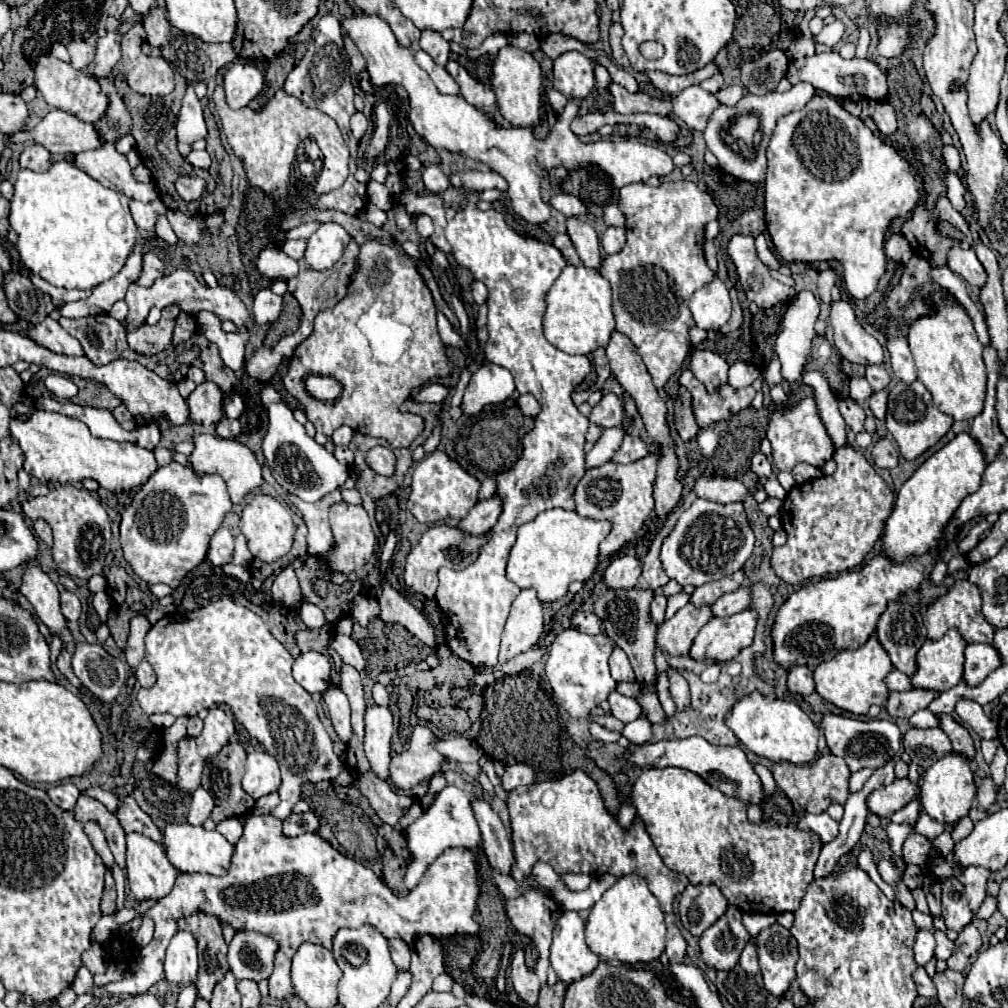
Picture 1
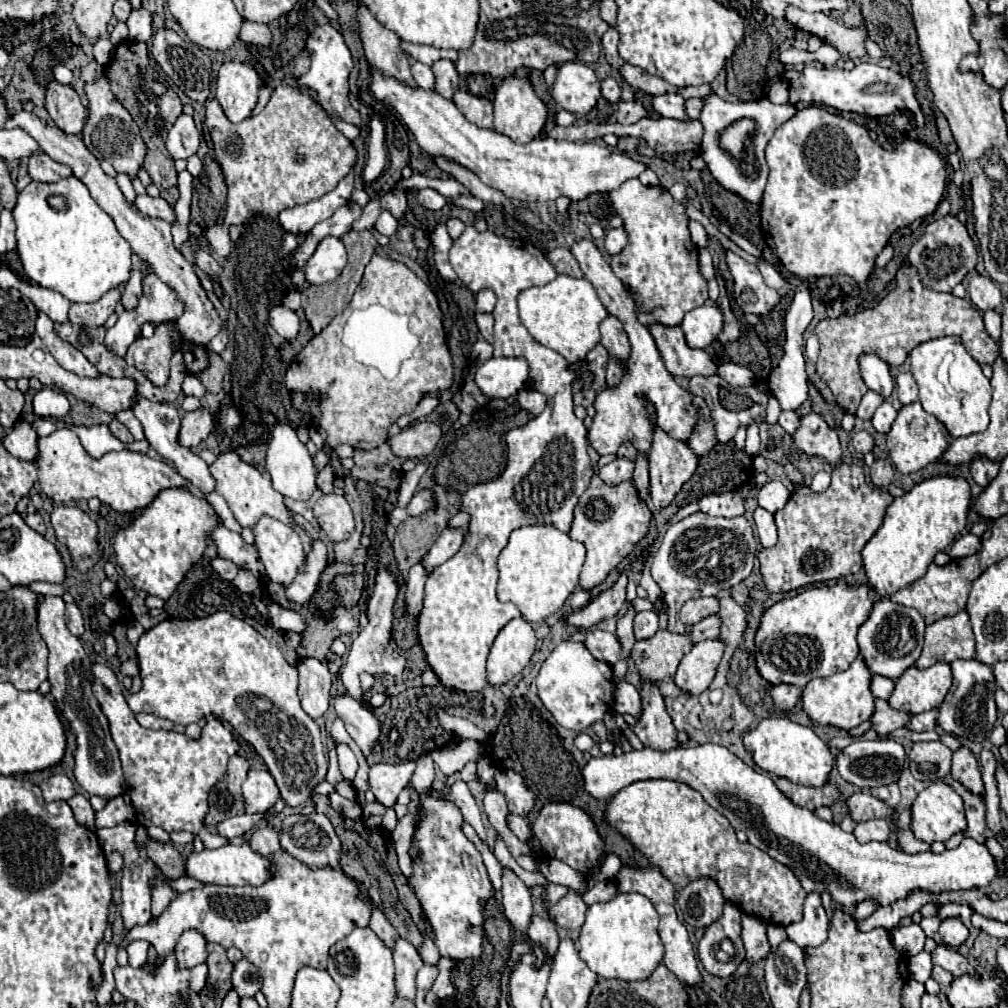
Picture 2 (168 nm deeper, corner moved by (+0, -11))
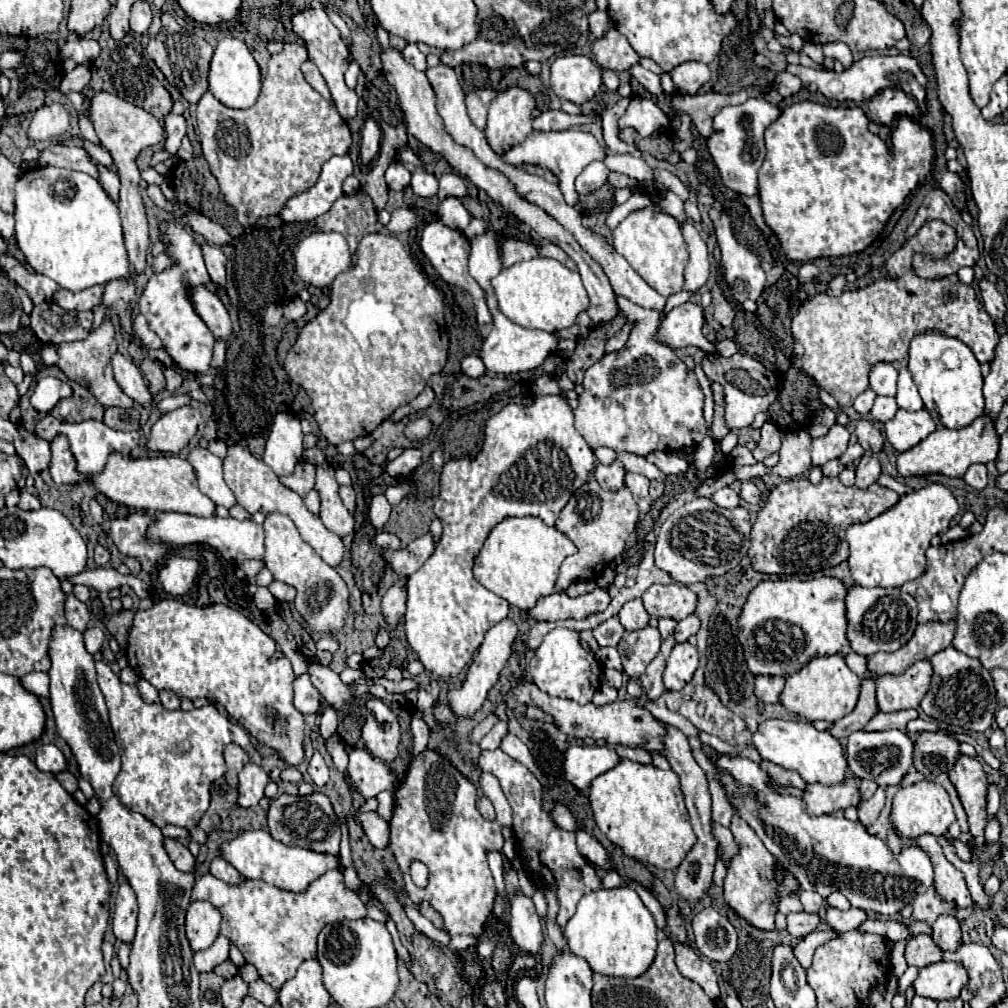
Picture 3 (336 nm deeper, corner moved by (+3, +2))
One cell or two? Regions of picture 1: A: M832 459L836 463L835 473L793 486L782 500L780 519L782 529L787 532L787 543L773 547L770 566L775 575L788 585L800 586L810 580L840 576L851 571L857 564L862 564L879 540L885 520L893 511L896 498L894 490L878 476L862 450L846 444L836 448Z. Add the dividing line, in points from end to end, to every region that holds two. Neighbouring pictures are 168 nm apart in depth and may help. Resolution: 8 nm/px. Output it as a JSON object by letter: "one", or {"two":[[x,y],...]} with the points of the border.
{"A":"one"}

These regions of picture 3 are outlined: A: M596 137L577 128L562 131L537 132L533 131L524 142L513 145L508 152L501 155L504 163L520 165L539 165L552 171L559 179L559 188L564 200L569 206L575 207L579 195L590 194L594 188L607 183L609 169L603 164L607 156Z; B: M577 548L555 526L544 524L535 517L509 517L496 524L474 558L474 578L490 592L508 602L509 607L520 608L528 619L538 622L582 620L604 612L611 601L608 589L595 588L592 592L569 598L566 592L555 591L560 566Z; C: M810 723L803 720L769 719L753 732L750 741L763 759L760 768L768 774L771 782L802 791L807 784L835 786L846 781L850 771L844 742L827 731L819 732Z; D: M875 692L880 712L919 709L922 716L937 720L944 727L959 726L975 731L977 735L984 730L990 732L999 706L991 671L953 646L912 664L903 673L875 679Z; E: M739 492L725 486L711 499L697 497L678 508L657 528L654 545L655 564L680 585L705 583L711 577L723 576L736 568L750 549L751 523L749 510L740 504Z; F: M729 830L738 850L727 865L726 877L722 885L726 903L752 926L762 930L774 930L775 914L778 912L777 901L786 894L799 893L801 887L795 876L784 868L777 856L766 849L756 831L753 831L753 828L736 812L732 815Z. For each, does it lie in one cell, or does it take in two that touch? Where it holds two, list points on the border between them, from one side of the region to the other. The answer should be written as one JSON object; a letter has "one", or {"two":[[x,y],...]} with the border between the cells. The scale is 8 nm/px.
{"A":{"two":[[602,161],[591,161],[577,175],[574,181],[574,188],[579,194]]},"B":{"two":[[554,591],[542,597],[524,613]]},"C":{"two":[[763,760],[766,759],[787,769],[792,769],[806,784]]},"D":{"two":[[929,659],[932,670],[929,688],[920,701],[919,708]]},"E":{"two":[[711,498],[719,507],[732,509],[738,505]]},"F":"one"}

